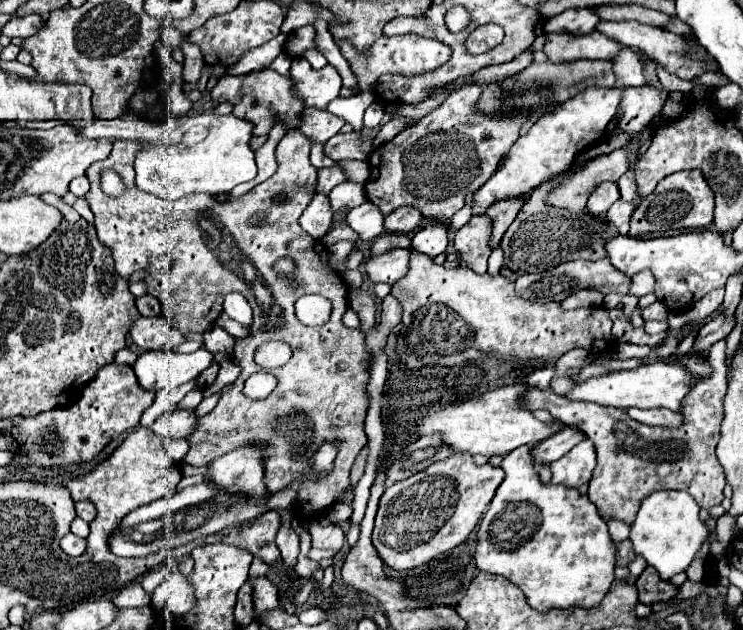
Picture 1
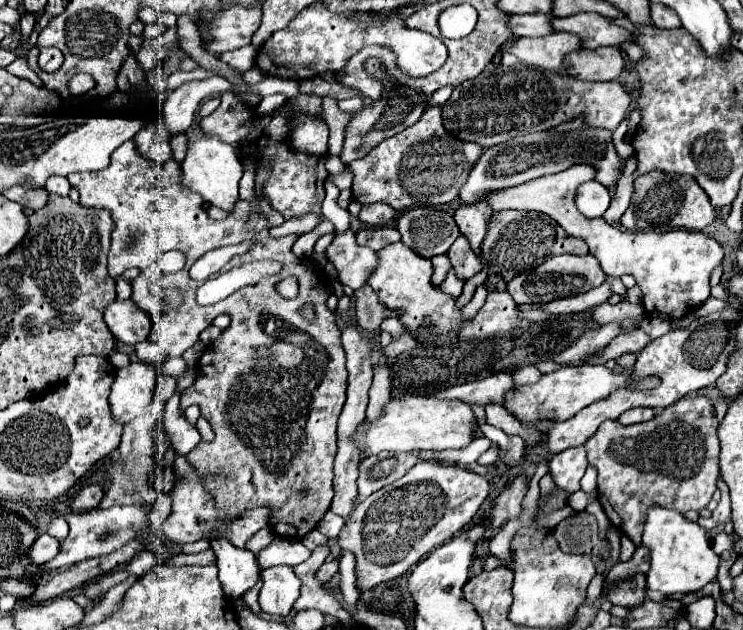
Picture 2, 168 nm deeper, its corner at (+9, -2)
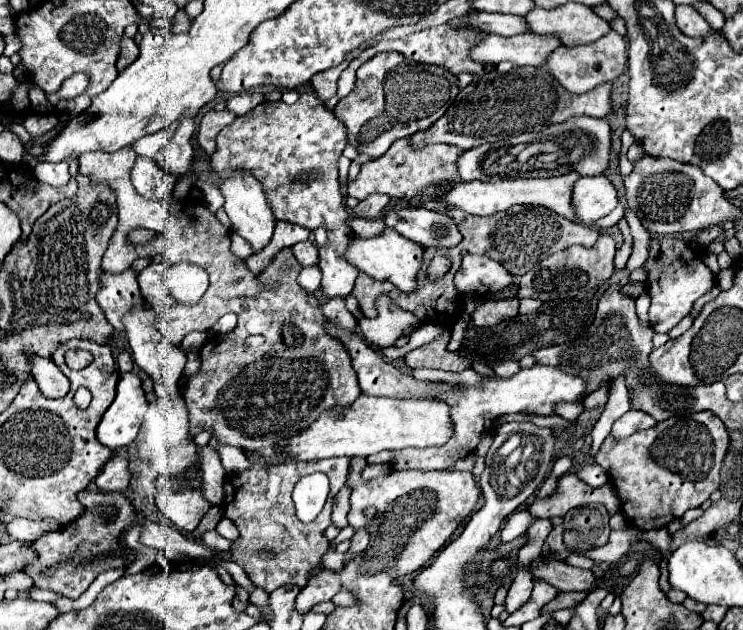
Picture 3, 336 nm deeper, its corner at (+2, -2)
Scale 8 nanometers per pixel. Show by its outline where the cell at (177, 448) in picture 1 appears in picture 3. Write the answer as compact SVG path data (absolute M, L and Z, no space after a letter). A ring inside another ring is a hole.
M162 488L156 492L156 502L158 502L160 512L180 532L194 532L202 516L210 508L210 502L204 500L202 492L198 490Z

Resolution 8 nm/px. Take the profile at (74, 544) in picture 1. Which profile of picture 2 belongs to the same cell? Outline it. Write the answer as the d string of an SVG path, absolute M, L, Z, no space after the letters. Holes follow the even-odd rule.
M41 534L41 536L35 540L33 548L29 550L29 558L31 558L31 562L45 564L45 562L49 562L51 558L57 556L57 550L61 550L59 546L61 546L61 542L59 542L57 538L53 538L53 536L49 536L49 534Z

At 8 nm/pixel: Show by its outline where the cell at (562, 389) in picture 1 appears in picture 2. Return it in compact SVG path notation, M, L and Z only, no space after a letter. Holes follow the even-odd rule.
M525 366L525 368L521 368L521 370L517 370L517 372L513 374L513 380L515 380L517 384L533 384L533 382L539 382L541 376L543 376L543 374L541 374L535 366Z

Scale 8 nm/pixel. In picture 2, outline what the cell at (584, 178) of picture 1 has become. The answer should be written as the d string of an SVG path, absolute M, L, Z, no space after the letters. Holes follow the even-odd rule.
M573 164L571 168L559 174L541 176L521 186L489 192L485 200L497 212L507 208L543 212L557 220L567 234L583 238L589 246L589 252L597 256L607 276L620 278L624 274L631 274L637 280L637 286L643 292L643 304L649 318L675 320L703 304L709 298L709 276L723 262L723 246L703 232L621 232L615 226L607 224L603 218L585 218L575 206L575 192L581 184L595 180L595 174L597 168L591 164Z

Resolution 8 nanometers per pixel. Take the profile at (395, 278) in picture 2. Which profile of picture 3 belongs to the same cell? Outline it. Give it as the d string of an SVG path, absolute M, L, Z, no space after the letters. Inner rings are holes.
M384 228L380 234L372 236L372 238L352 236L346 256L348 256L348 262L352 262L352 266L366 272L374 280L388 280L402 292L412 292L412 290L416 290L416 274L420 270L422 252L424 250L420 244L396 234L396 230L392 230L392 228Z

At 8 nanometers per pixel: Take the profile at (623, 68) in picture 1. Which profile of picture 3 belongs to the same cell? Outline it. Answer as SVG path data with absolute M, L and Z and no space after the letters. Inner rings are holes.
M610 30L608 34L604 34L604 38L598 38L598 42L592 42L592 44L574 46L574 48L558 46L554 50L554 54L548 56L548 62L544 64L544 68L568 92L582 94L586 90L596 88L598 84L616 80L624 72L624 68L626 68L626 40L620 34L616 34L616 30Z

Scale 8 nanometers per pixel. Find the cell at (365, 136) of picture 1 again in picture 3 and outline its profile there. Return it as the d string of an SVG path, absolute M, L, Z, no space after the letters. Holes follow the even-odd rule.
M384 52L384 54L376 54L372 60L368 60L358 68L356 88L352 90L352 94L338 100L334 114L340 120L344 120L344 126L348 130L348 144L356 146L360 154L380 158L386 154L392 142L412 136L418 130L430 128L448 110L448 106L452 104L458 92L460 92L458 78L452 72L448 72L444 66L424 66L418 62L410 62L398 52Z

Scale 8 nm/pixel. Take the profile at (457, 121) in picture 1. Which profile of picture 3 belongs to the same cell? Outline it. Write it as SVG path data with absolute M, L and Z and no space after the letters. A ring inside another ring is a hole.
M410 138L396 140L382 158L362 164L356 180L348 184L348 194L356 196L358 200L364 200L372 192L388 194L390 198L398 198L398 200L402 198L412 200L426 186L452 184L454 180L458 180L458 170L456 170L458 156L460 156L460 150L450 144L432 144L422 150L412 150Z

